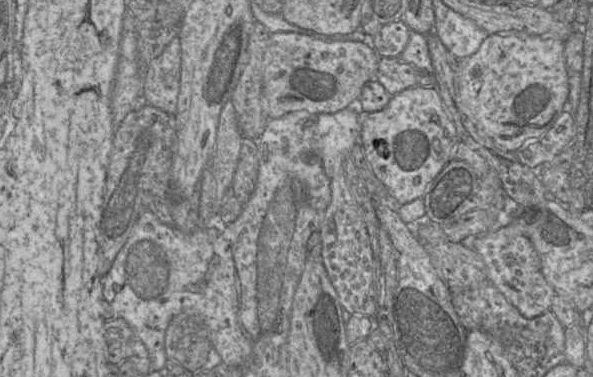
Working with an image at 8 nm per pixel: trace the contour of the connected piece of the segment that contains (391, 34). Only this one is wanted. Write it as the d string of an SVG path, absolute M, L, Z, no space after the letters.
M403 19L387 23L371 35L373 48L380 57L399 57L408 43L409 31Z

